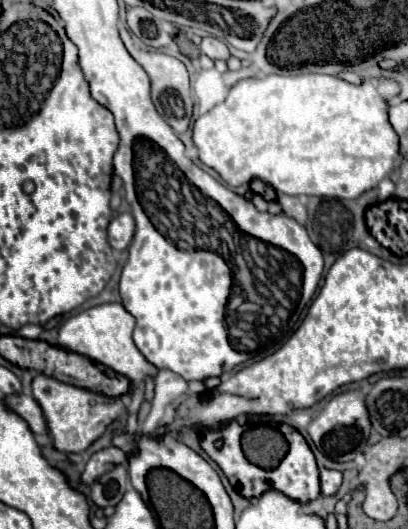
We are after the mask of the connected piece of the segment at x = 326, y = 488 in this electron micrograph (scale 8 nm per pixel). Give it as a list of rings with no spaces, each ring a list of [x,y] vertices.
[[[321,468],[321,494],[323,496],[335,496],[341,486],[341,472]]]

